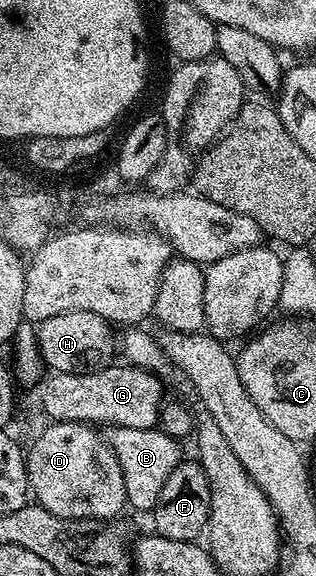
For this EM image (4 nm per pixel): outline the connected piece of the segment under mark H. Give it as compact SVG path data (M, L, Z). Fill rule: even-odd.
M64 311L64 315L52 315L52 319L37 322L38 347L45 368L56 373L94 373L98 369L107 369L116 361L116 333L114 337L113 331L111 322L92 311Z

